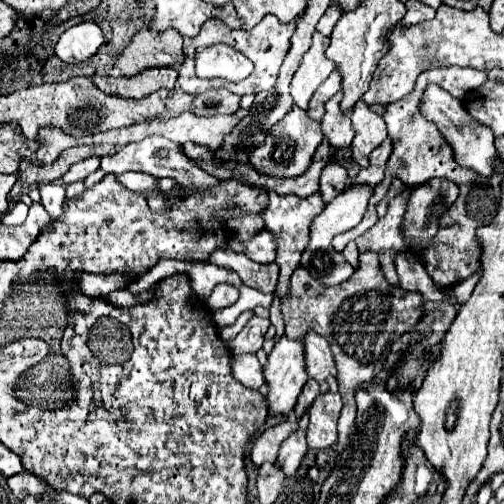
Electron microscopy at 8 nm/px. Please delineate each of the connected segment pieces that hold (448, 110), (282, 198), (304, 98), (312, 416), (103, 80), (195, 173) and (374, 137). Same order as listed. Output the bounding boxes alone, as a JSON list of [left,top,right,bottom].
[[421,83,495,177],[261,191,325,299],[291,31,335,109],[307,377,341,449],[95,69,177,99],[101,137,219,191],[351,101,387,167]]

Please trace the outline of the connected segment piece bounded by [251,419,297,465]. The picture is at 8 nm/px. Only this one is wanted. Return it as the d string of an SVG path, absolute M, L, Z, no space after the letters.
M287 419L277 423L275 427L263 431L253 443L251 443L251 461L253 465L263 465L263 463L275 463L277 453L281 443L297 429L295 419Z

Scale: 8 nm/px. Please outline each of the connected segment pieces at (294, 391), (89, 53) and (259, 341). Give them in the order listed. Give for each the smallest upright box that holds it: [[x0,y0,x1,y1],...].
[[263,337,309,419],[55,21,103,65],[231,317,269,355]]

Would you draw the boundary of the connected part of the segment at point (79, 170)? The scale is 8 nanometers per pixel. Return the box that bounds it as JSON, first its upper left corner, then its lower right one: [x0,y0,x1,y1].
[61,157,99,185]

